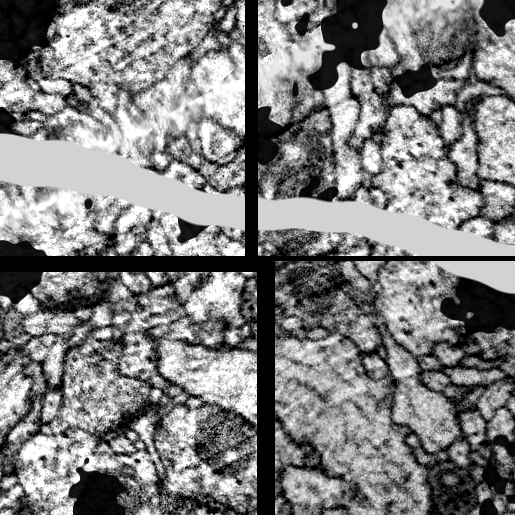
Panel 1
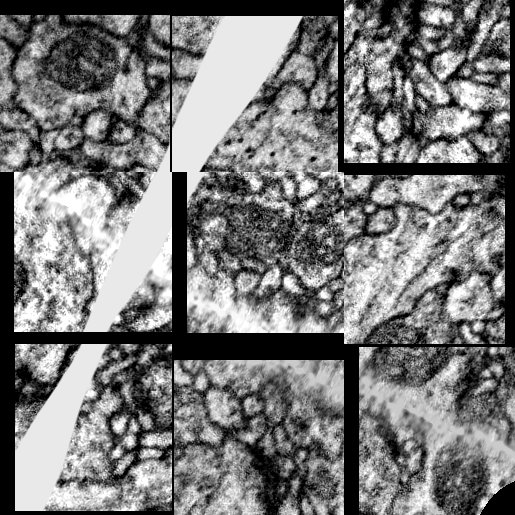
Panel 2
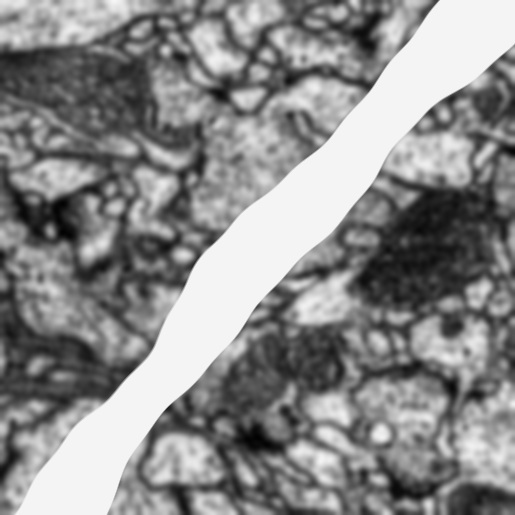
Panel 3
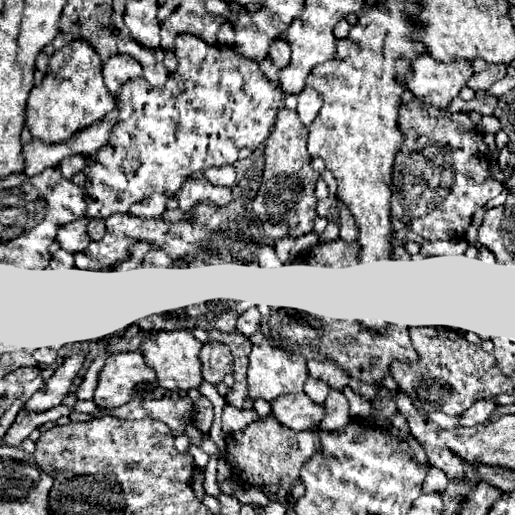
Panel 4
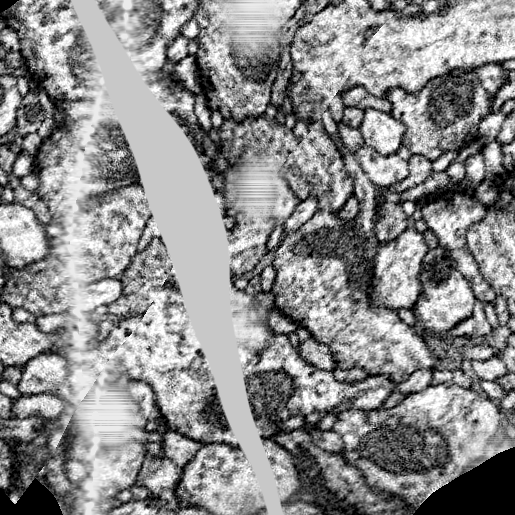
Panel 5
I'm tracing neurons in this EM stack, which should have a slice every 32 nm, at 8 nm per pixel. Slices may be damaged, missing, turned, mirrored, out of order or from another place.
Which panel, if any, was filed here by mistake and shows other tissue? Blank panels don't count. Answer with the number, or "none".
3

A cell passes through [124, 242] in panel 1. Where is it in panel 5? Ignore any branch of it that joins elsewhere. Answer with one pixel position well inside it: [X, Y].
[382, 132]

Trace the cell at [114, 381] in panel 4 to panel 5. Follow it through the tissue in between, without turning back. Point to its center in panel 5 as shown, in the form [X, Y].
[447, 299]

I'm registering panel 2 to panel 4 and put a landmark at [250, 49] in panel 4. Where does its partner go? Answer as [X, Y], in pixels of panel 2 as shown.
[388, 128]

